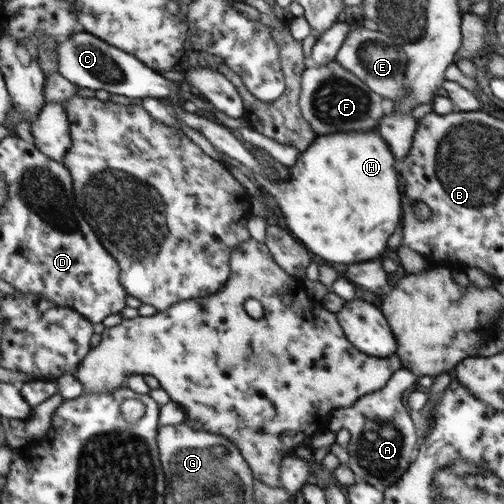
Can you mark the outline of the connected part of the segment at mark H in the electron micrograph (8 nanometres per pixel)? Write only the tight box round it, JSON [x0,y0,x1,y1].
[252,130,401,265]

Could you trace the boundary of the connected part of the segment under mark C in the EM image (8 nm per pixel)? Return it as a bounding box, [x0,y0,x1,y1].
[57,31,181,100]

